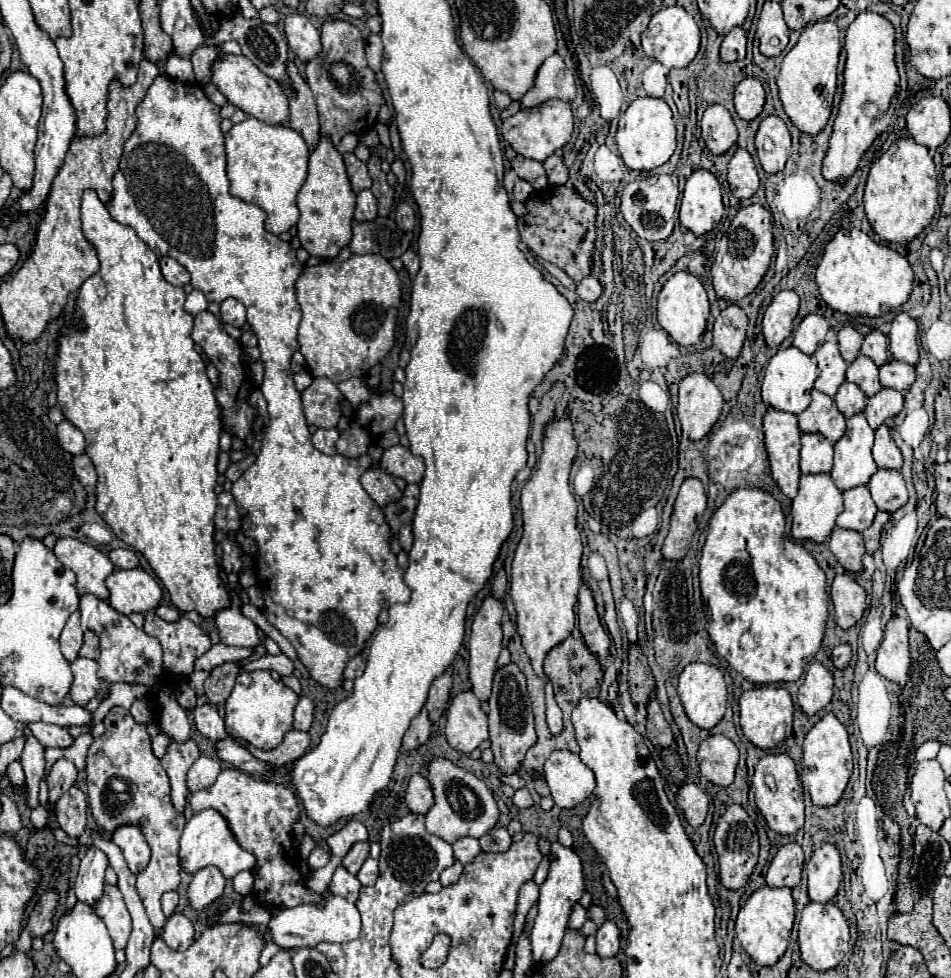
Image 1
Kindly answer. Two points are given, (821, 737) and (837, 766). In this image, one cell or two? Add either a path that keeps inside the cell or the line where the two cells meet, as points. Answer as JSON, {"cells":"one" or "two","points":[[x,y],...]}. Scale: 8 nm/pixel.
{"cells":"one","points":[[831,750]]}

